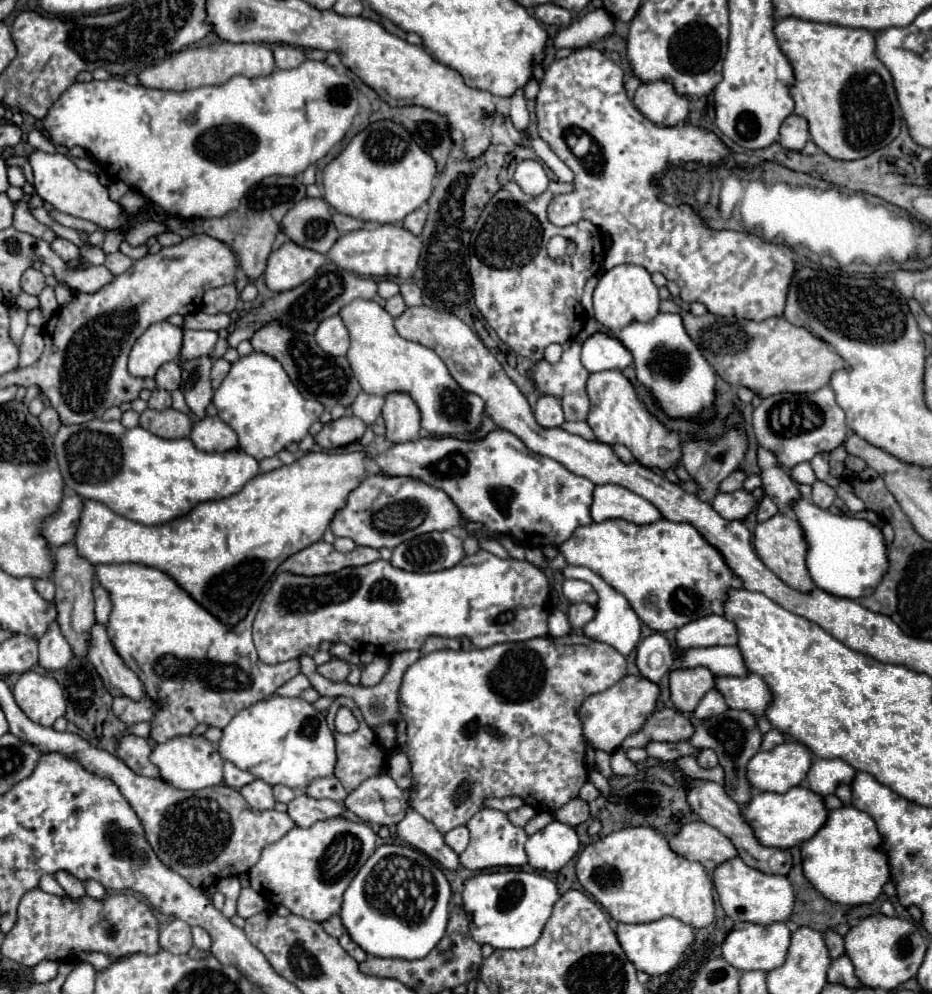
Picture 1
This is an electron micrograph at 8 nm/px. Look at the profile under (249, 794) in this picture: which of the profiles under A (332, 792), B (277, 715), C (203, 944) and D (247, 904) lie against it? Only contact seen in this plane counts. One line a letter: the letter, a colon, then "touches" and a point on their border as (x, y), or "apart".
A: apart
B: touches (264, 781)
C: apart
D: apart

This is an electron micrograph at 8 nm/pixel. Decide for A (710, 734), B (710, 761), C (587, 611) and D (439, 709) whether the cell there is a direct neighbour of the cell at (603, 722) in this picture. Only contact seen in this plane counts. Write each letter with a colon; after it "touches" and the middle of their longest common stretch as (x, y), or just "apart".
A: apart
B: apart
C: apart
D: touches (585, 699)

